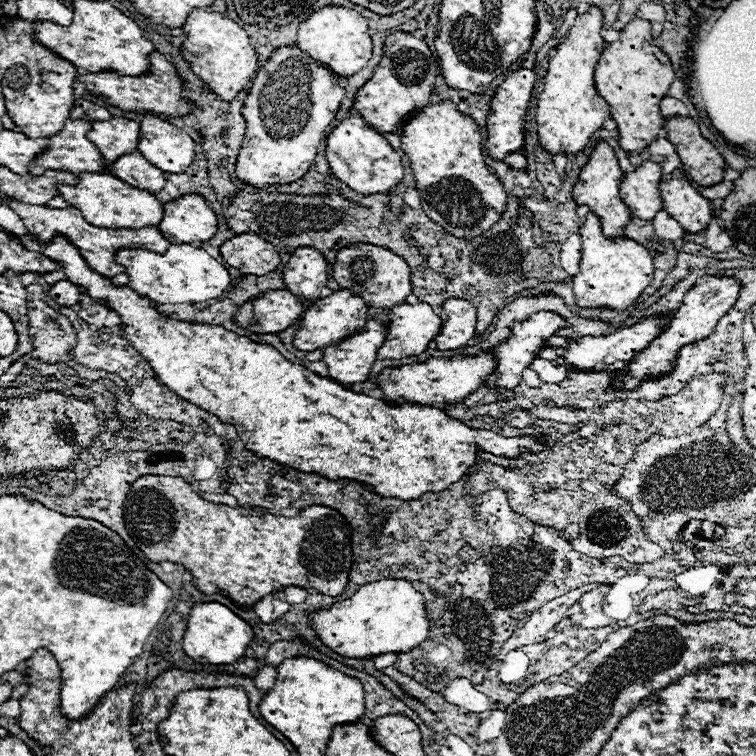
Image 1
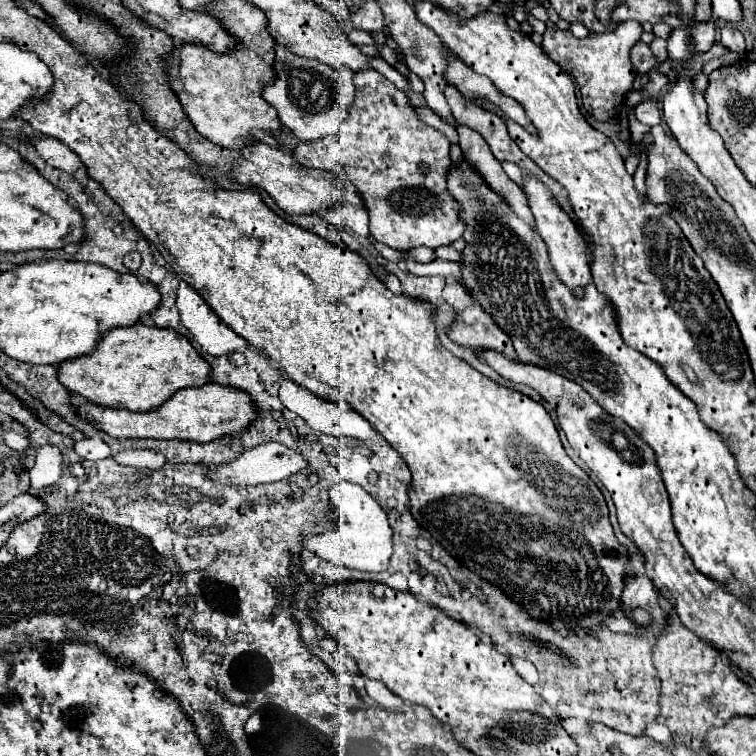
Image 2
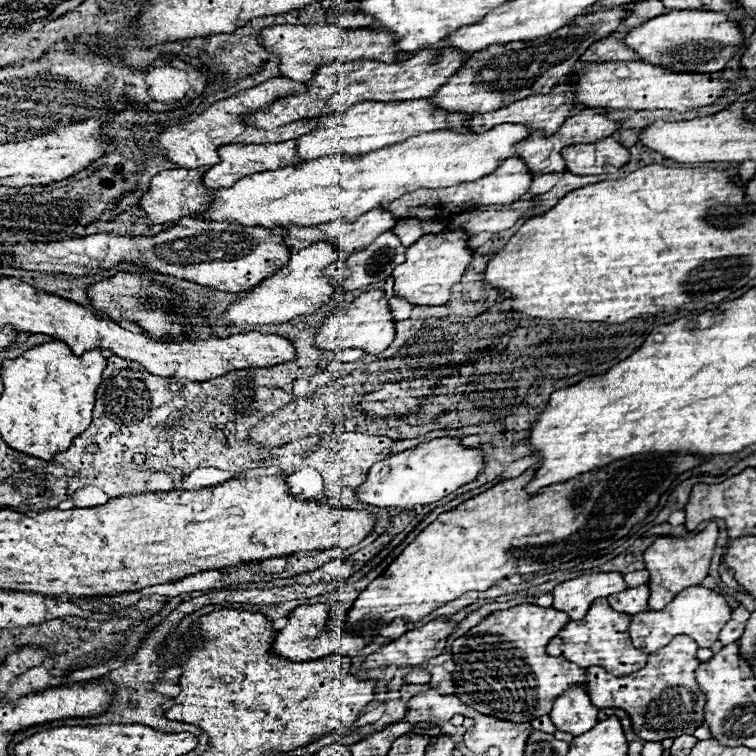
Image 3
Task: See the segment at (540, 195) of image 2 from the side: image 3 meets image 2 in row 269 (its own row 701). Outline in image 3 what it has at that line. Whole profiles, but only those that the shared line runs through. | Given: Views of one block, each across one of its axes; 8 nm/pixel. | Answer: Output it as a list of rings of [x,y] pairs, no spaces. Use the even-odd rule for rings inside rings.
[[[570,686],[554,700],[554,708],[548,716],[558,730],[580,736],[598,722],[598,708],[590,704],[588,694],[580,686]]]

